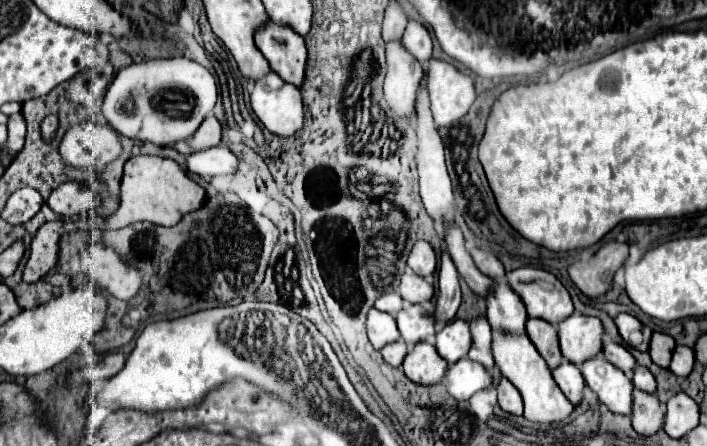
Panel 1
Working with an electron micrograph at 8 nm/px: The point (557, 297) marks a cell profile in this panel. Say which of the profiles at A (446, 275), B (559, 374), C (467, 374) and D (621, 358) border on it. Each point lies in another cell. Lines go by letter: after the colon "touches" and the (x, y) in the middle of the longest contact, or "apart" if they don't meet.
A: apart
B: apart
C: apart
D: apart

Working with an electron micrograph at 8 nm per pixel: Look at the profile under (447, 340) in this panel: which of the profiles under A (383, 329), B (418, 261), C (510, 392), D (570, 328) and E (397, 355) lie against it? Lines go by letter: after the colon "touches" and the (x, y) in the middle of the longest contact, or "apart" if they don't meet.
A: apart
B: apart
C: apart
D: apart
E: apart

